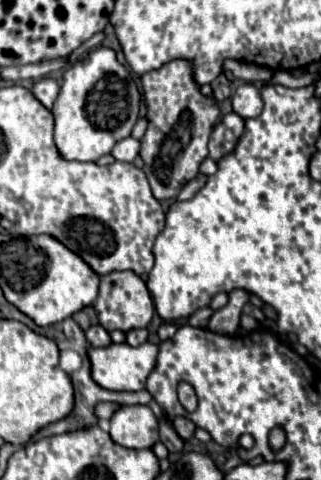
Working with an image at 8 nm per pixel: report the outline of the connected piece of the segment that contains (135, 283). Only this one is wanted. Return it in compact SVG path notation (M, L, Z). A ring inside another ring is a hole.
M110 272L100 278L100 290L98 290L98 298L94 302L94 310L96 310L100 326L106 328L108 332L112 332L112 330L128 332L134 328L148 326L148 322L154 314L154 304L152 304L152 296L140 276L136 276L134 272Z

